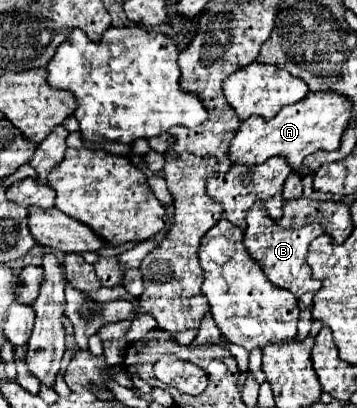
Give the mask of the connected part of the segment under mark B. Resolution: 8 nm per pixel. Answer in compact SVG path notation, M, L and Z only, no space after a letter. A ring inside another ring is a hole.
M253 205L245 221L247 221L247 229L245 229L243 243L273 285L291 291L295 297L301 297L307 291L319 289L319 281L311 277L311 269L305 261L309 243L325 231L319 223L309 223L301 229L283 229L267 215L265 205Z

